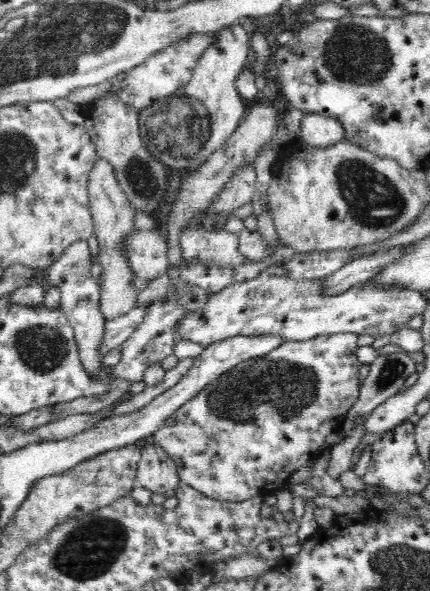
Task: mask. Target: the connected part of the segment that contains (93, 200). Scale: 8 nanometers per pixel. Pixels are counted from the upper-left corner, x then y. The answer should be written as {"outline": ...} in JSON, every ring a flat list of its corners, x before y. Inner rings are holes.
{"outline":[[97,155,89,171,87,183,88,207,94,220,94,233,99,244,99,255,95,262,101,263,105,271,103,282,99,282,99,289,101,289,99,307,107,322,127,314,127,311,137,303,137,294,130,288,130,278,133,274,128,269,126,256,122,250,122,240,131,229,136,228,134,225,136,211,120,187,114,172,113,165,101,155]]}

